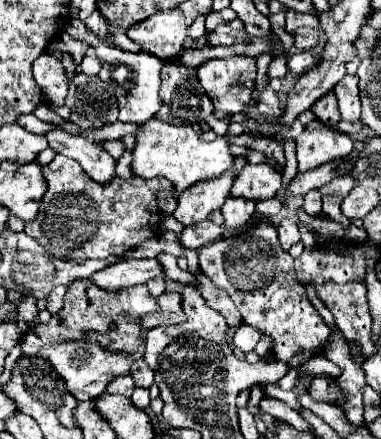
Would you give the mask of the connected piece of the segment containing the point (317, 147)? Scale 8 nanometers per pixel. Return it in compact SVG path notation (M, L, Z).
M319 120L305 125L305 131L297 137L299 171L317 169L329 163L329 159L347 157L349 151L353 151L351 137Z

